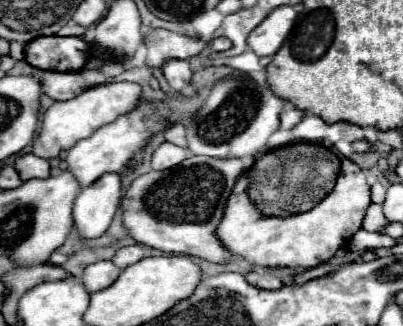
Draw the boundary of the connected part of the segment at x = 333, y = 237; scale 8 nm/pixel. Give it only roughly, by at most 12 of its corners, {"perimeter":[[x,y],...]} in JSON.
{"perimeter":[[353,161],[319,205],[263,215],[229,197],[217,229],[259,267],[317,267],[361,229],[371,187]]}

